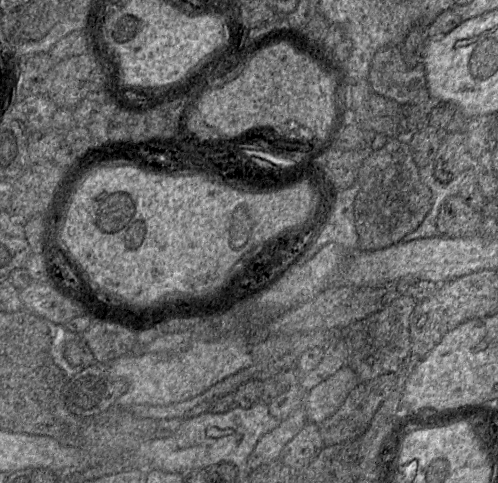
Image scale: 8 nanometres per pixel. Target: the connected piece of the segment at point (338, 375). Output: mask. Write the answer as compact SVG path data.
M344 365L309 390L303 402L308 422L320 424L333 415L358 384L357 374Z

